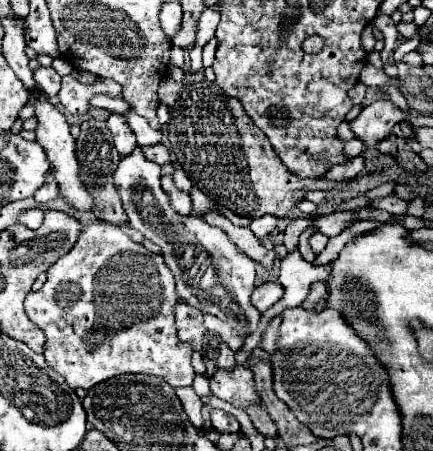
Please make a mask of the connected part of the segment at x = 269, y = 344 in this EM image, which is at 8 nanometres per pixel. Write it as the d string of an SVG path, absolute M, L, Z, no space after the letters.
M278 314L278 316L274 316L274 318L268 322L268 326L266 326L264 334L262 334L262 348L264 348L266 352L274 352L274 350L276 350L276 342L278 342L280 324L282 324L280 314Z

